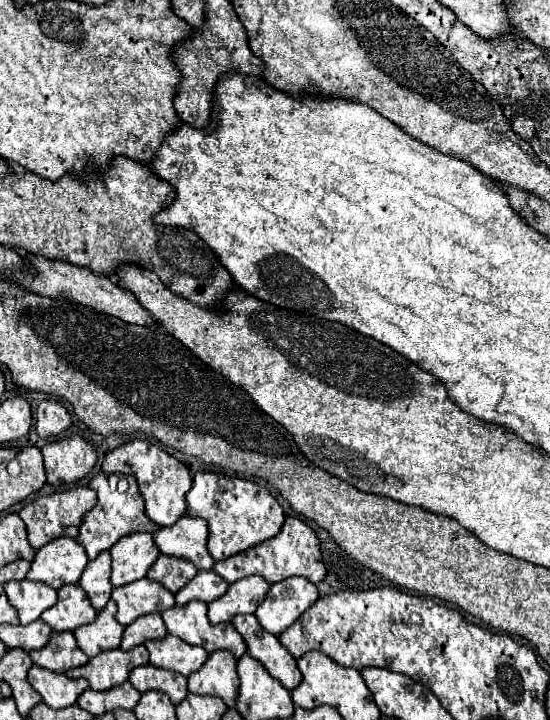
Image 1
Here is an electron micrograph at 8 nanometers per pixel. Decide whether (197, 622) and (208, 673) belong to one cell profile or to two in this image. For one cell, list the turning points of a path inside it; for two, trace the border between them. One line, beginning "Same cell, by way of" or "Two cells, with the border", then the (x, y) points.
Two cells, with the border (209, 653), (213, 653), (219, 650), (231, 651), (231, 654), (235, 656), (235, 658), (237, 659)

